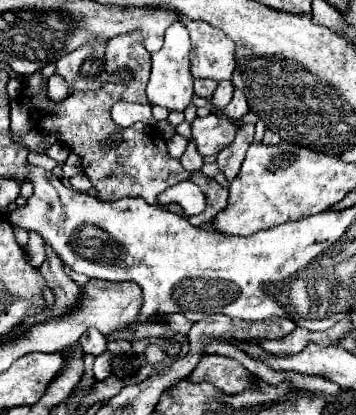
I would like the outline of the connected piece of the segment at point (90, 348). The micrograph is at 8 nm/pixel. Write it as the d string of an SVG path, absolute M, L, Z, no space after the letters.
M88 329L82 337L80 337L80 345L82 345L82 351L84 353L90 353L90 355L102 355L106 351L106 345L108 345L108 339L96 331L96 329Z

